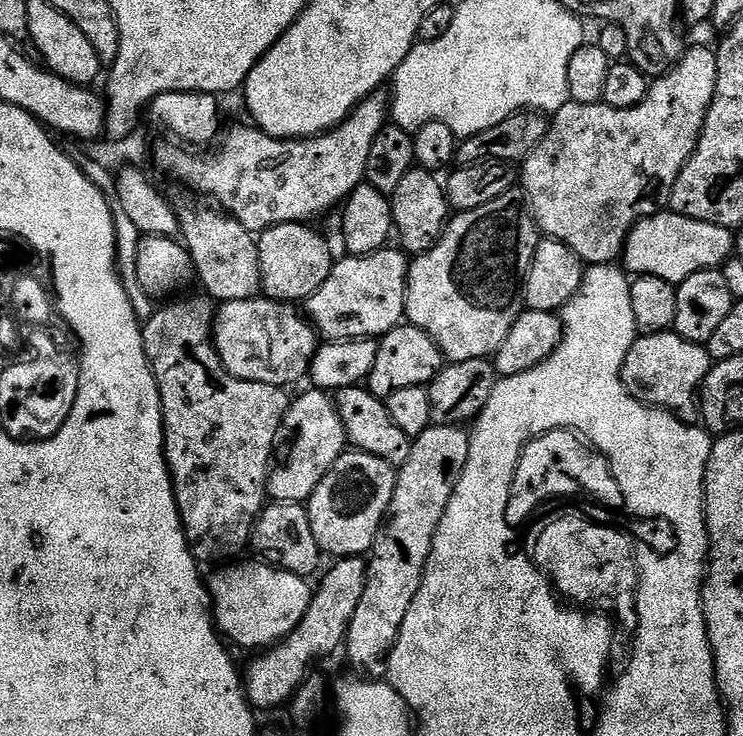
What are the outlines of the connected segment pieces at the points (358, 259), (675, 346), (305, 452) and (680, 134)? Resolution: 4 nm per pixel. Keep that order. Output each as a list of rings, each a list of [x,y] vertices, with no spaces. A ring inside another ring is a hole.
[[[381,250],[369,256],[345,255],[332,265],[330,278],[306,302],[306,316],[325,341],[370,340],[400,327],[405,319],[409,257],[403,251]]]
[[[669,330],[649,336],[637,335],[626,354],[620,377],[624,388],[638,403],[663,408],[683,424],[695,425],[701,417],[697,391],[708,377],[713,363],[705,345],[683,340],[675,330]]]
[[[324,390],[311,391],[289,403],[276,435],[274,459],[268,474],[268,496],[278,504],[304,504],[336,459],[346,451],[344,427],[333,397]]]
[[[689,47],[684,55],[681,56],[680,61],[665,76],[653,79],[649,83],[646,98],[642,98],[642,102],[638,102],[638,106],[633,108],[612,108],[609,104],[603,102],[594,104],[569,102],[563,104],[551,117],[548,132],[542,138],[540,145],[528,155],[527,160],[523,161],[522,164],[522,188],[524,184],[522,192],[526,197],[526,203],[531,211],[533,220],[536,222],[537,229],[547,239],[562,242],[570,250],[574,250],[574,254],[578,254],[578,258],[584,261],[585,265],[610,264],[619,261],[624,251],[624,243],[633,226],[639,220],[646,219],[647,216],[658,215],[659,212],[665,211],[671,205],[674,182],[678,182],[678,174],[682,170],[682,166],[686,166],[686,162],[694,154],[694,150],[698,146],[700,135],[706,122],[706,114],[712,105],[717,82],[718,62],[716,61],[715,51],[711,47],[709,49]]]

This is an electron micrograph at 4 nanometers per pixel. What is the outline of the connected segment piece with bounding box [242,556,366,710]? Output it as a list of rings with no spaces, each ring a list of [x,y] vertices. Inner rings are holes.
[[[345,556],[333,564],[336,565],[325,574],[320,589],[317,587],[313,591],[309,609],[297,628],[280,643],[257,655],[260,657],[249,666],[248,673],[243,673],[242,687],[253,709],[287,705],[313,671],[312,663],[320,655],[328,656],[339,644],[341,647],[345,643],[358,598],[362,598],[366,564],[359,556]]]

